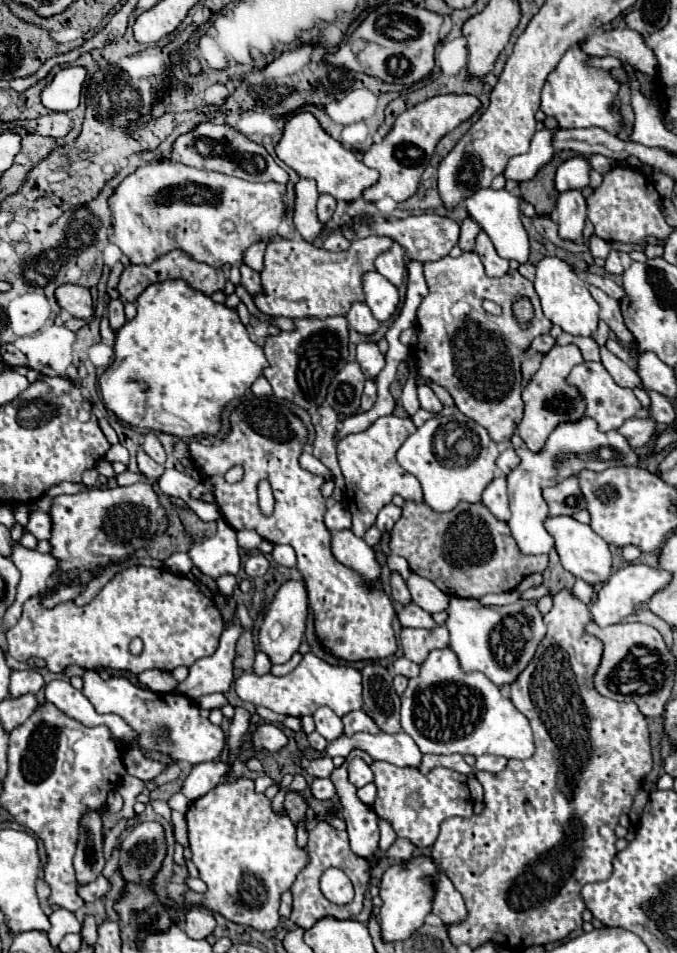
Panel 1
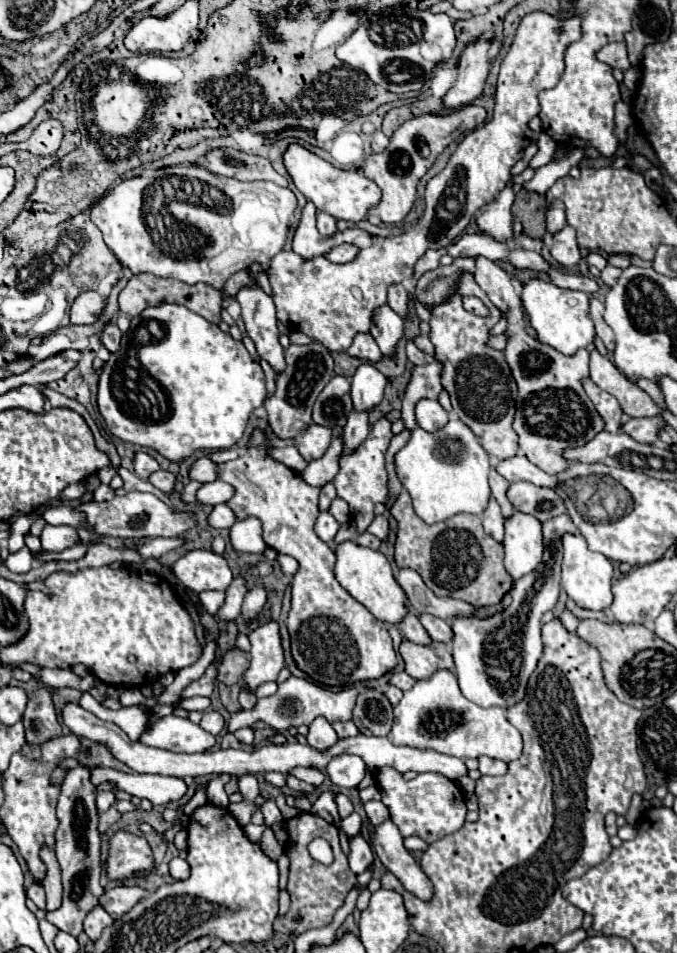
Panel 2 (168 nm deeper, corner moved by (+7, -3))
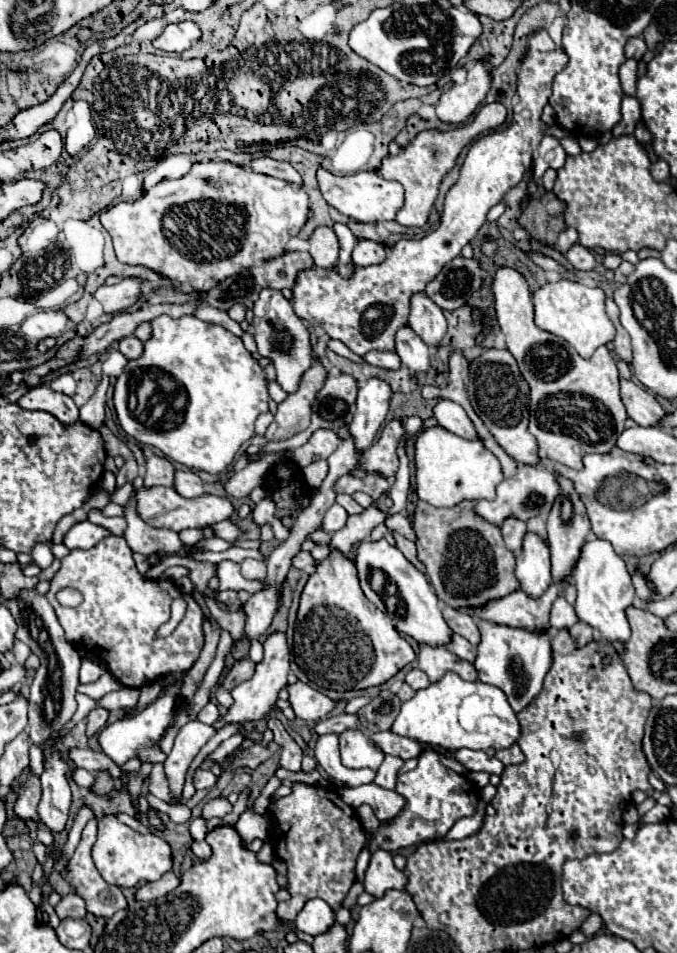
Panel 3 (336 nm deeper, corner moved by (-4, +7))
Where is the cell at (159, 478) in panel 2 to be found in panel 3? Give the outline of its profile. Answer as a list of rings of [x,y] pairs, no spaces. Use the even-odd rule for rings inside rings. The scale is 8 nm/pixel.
[[[175,471],[175,491],[181,497],[201,497],[205,493],[203,481],[193,471]]]

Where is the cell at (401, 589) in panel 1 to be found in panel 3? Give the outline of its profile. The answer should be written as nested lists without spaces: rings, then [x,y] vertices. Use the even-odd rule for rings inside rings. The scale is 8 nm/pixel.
[[[451,635],[451,641],[445,643],[445,649],[449,649],[449,651],[455,653],[457,657],[467,659],[467,661],[471,661],[471,663],[473,663],[473,659],[475,659],[475,655],[477,655],[475,647],[473,647],[465,637],[461,637],[461,635]]]

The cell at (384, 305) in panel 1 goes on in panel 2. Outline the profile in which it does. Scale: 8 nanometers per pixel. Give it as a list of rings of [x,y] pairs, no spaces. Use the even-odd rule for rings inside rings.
[[[384,305],[384,307],[376,309],[376,321],[372,325],[370,335],[378,343],[382,355],[394,359],[396,347],[398,347],[400,339],[404,337],[404,321],[388,305]]]

